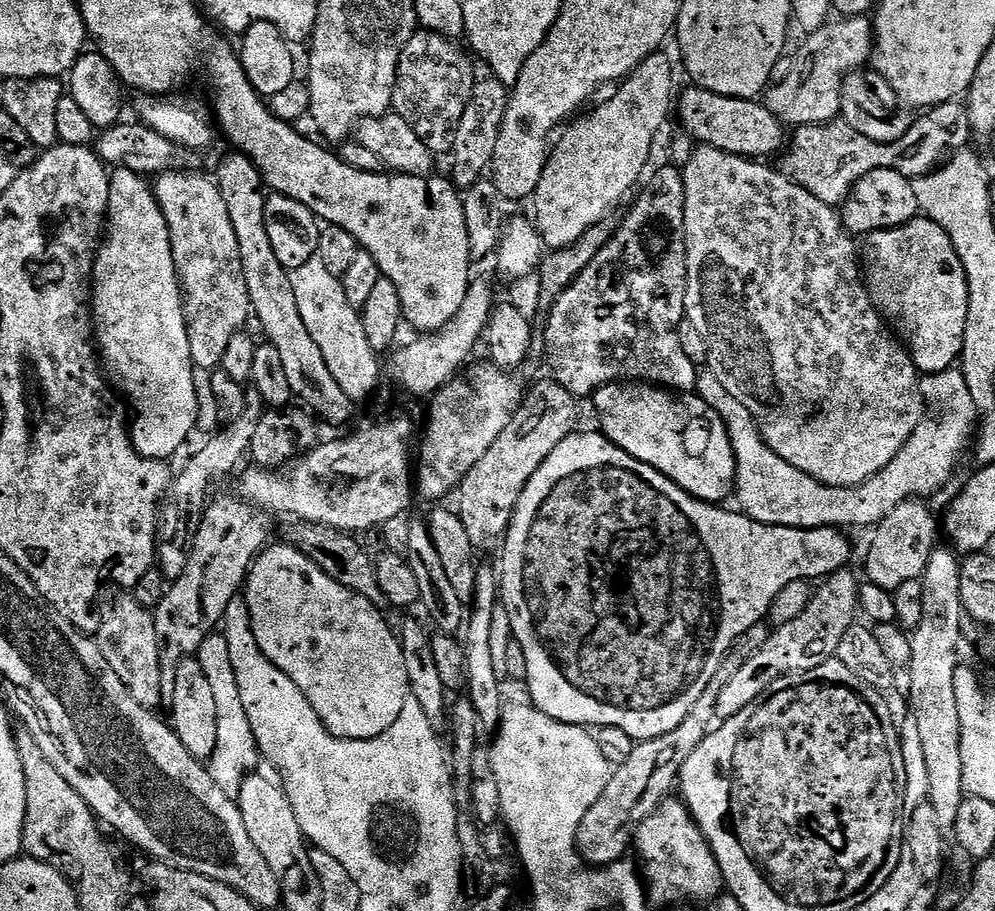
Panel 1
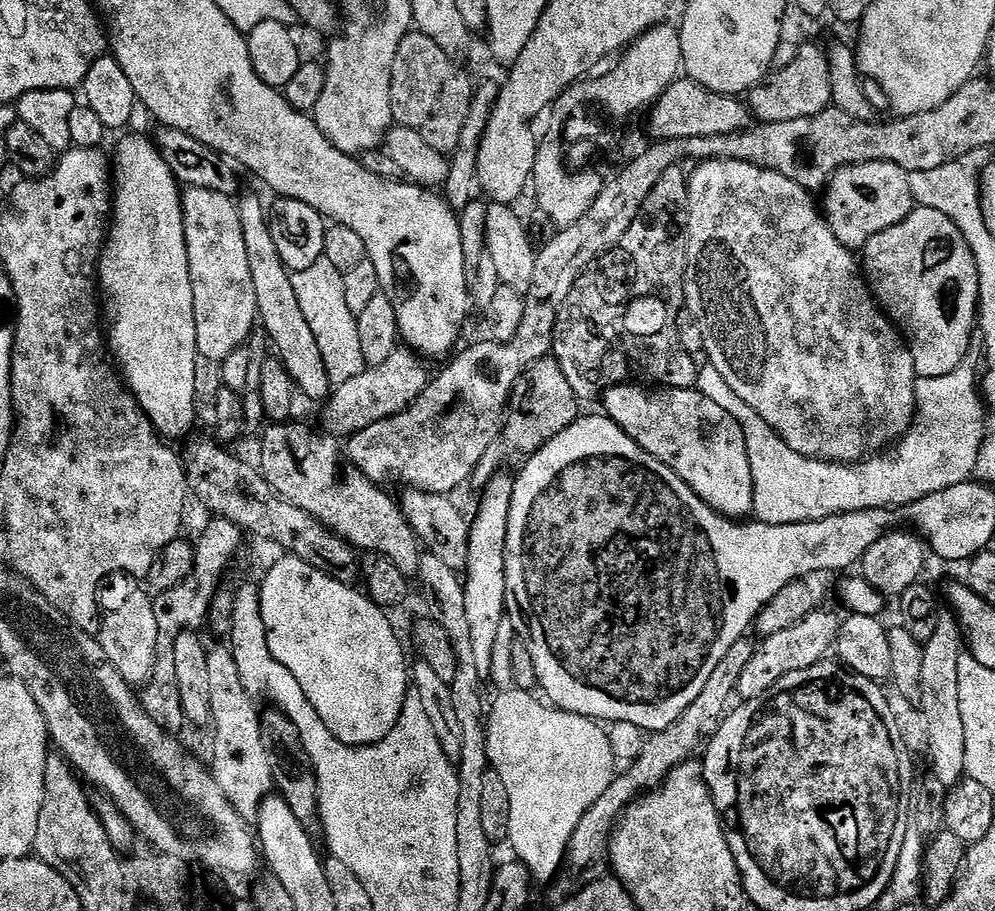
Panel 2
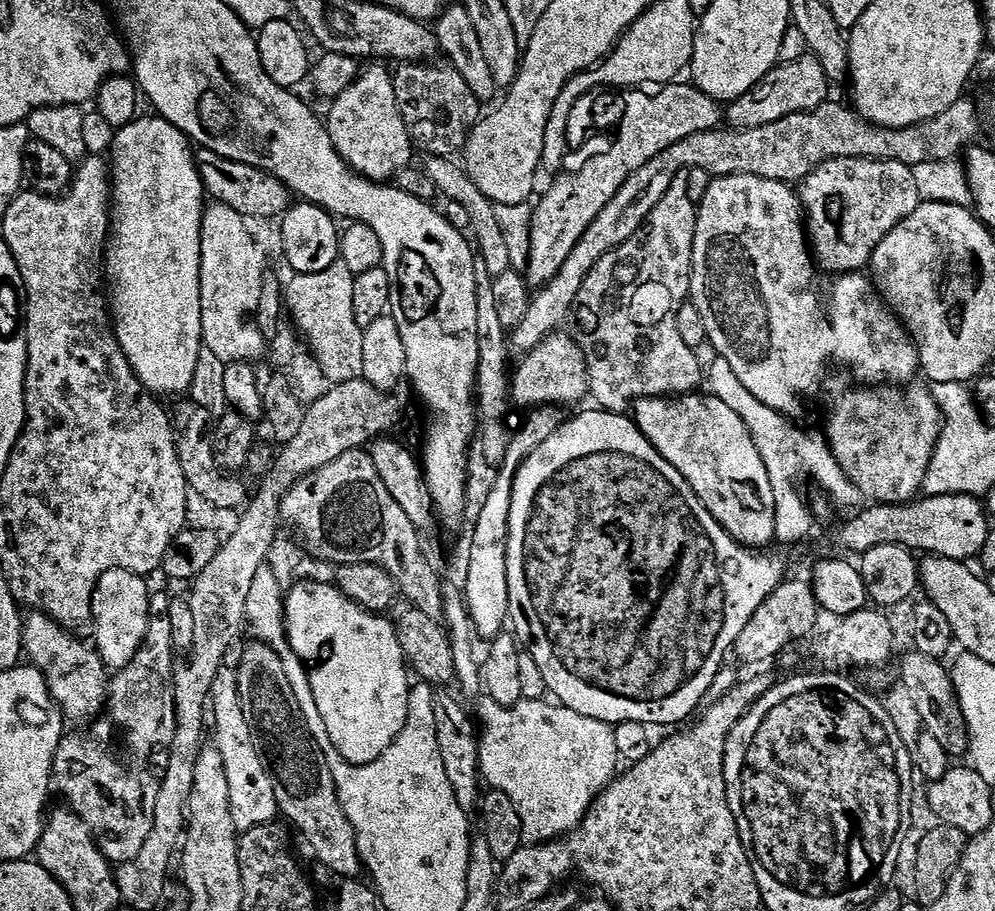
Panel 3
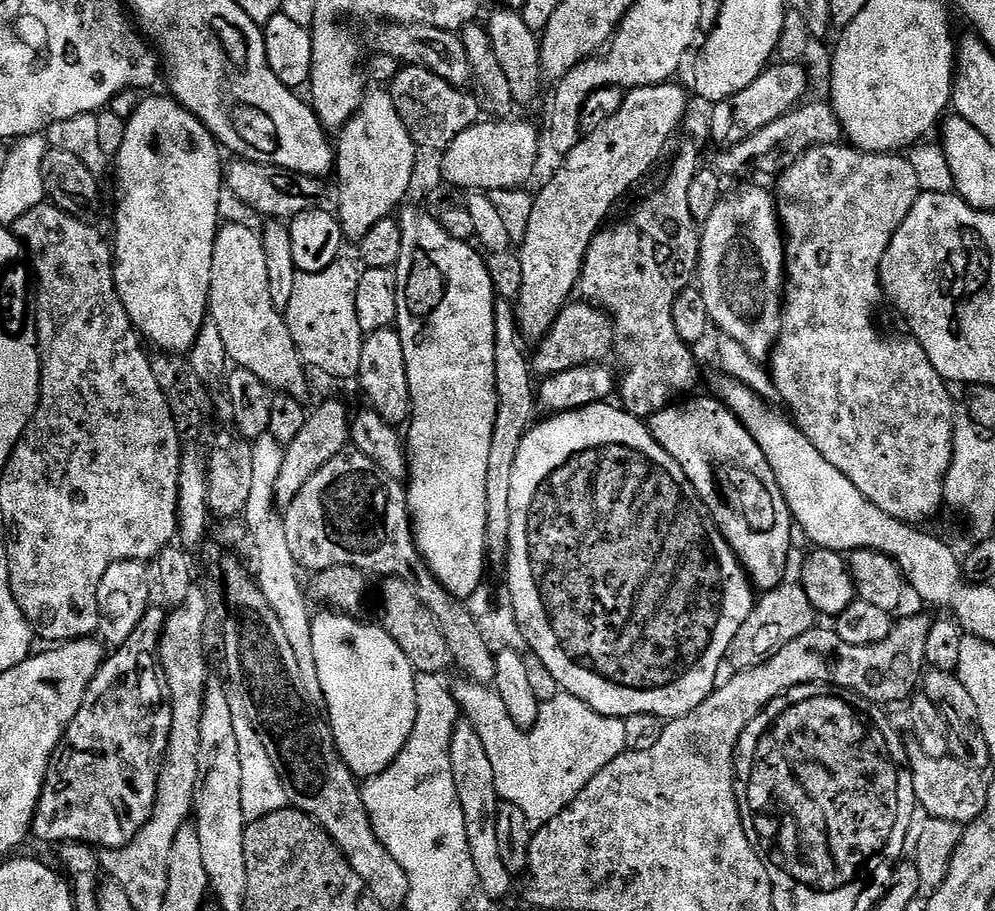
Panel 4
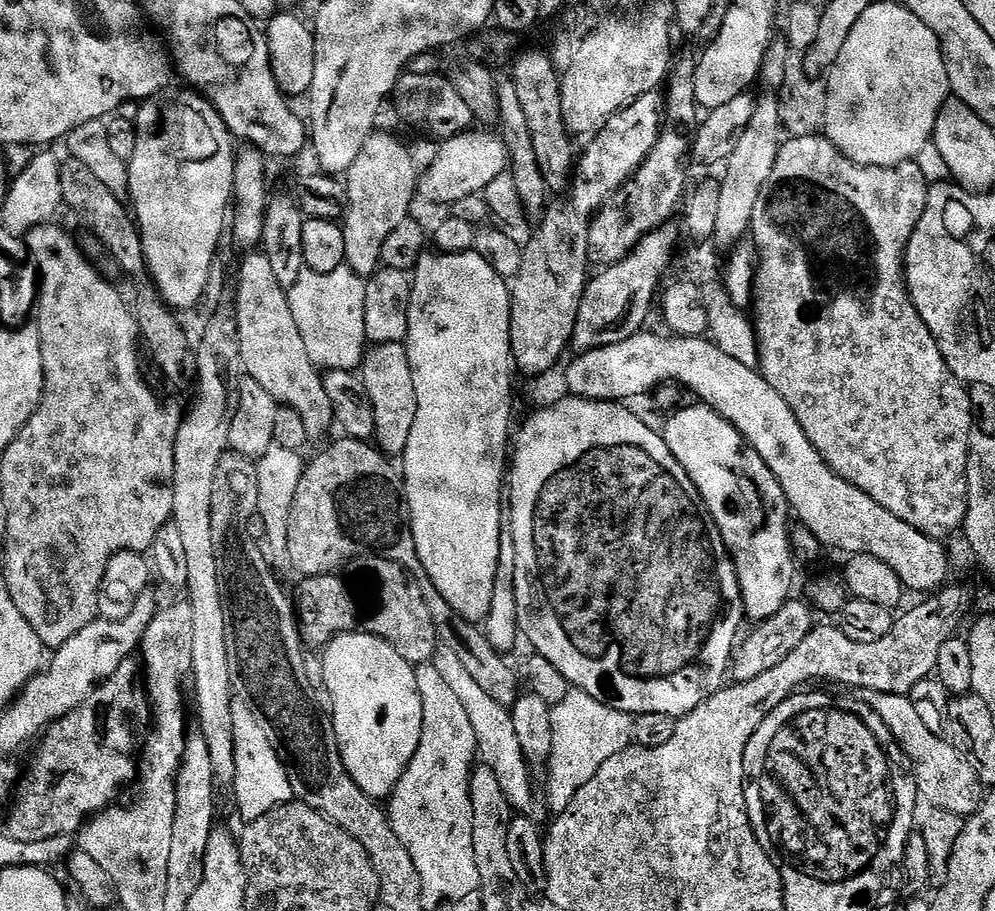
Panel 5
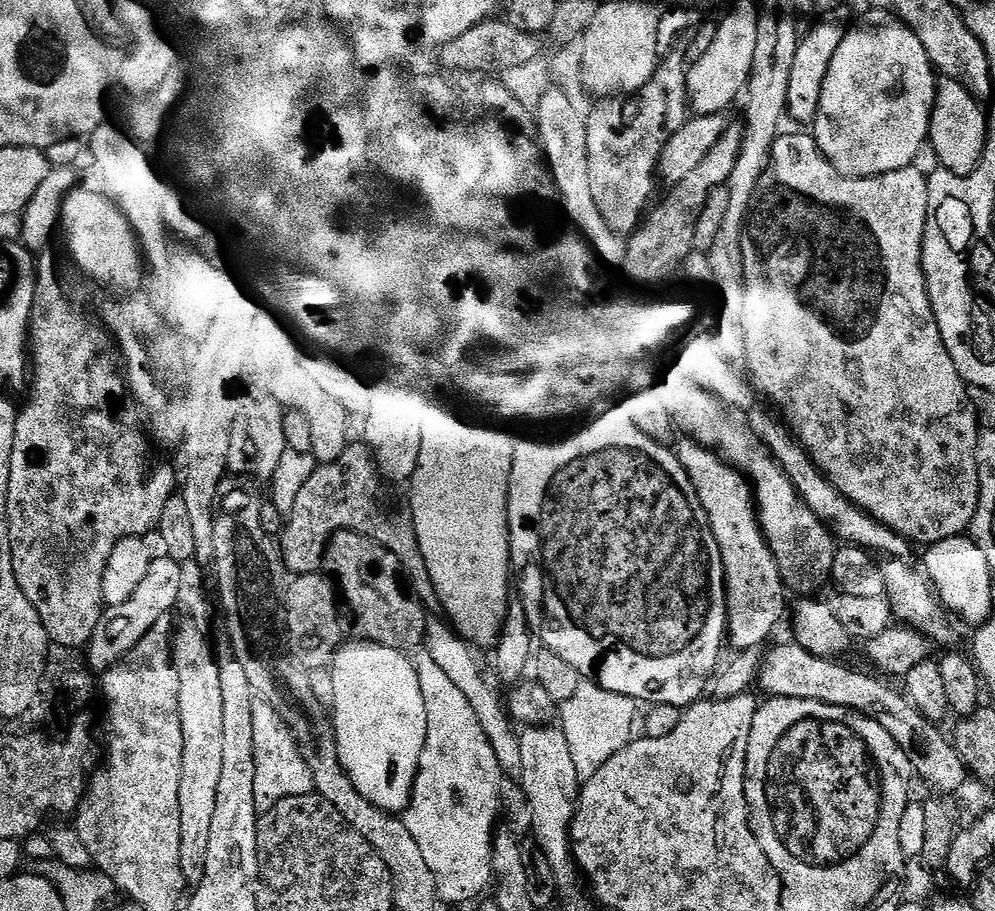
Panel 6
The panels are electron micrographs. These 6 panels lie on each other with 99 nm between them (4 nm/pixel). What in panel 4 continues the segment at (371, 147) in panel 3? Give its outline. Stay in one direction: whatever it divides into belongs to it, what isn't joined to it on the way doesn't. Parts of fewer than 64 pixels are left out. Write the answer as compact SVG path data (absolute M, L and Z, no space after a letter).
M384 90L384 92L369 91L360 104L360 109L351 116L343 128L339 129L338 136L340 136L340 145L337 143L334 148L334 176L340 179L340 212L338 211L338 219L340 228L344 231L345 241L352 242L354 240L354 242L361 242L366 238L366 234L369 234L370 230L374 229L374 226L378 222L391 217L407 201L404 199L407 198L408 191L412 188L412 175L416 172L416 155L418 155L418 149L415 142L410 138L410 134L406 130L402 118L398 118L398 110L392 101L391 91L388 90Z

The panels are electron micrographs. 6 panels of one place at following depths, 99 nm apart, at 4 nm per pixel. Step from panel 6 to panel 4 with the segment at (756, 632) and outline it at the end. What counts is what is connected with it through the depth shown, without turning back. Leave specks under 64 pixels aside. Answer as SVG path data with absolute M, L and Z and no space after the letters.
M719 399L688 400L673 402L650 418L652 436L682 466L686 478L700 495L700 501L708 508L708 513L716 521L724 543L739 560L748 579L761 593L774 590L785 583L788 572L788 555L792 552L792 532L794 521L786 498L776 481L766 454L754 442L754 438L742 426L737 416Z

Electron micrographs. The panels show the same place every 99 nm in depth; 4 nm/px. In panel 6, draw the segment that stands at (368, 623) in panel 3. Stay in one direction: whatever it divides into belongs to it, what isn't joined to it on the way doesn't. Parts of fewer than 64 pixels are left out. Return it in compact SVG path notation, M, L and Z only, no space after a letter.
M348 642L343 645L341 653L338 654L338 660L332 664L330 669L330 676L332 676L332 708L330 704L330 719L336 729L338 758L340 759L340 765L346 770L350 782L354 782L358 794L362 794L362 798L366 798L366 802L378 806L384 812L403 814L407 812L408 803L412 801L412 787L420 769L420 759L422 758L422 750L426 742L426 702L422 698L422 690L418 686L416 666L411 659L408 661L409 657L405 653L398 651L397 648L387 648L381 644L369 644L367 642L355 643L351 644L351 642Z

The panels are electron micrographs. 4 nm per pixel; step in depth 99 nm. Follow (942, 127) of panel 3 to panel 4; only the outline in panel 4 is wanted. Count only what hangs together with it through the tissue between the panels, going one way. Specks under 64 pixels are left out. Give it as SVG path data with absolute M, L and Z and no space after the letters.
M801 103L782 118L770 122L770 126L758 130L758 134L746 138L746 142L738 142L738 146L717 151L716 161L714 161L716 171L724 178L740 176L747 168L757 168L760 172L779 174L785 172L798 157L810 149L823 144L841 143L840 123L831 103L808 103Z

